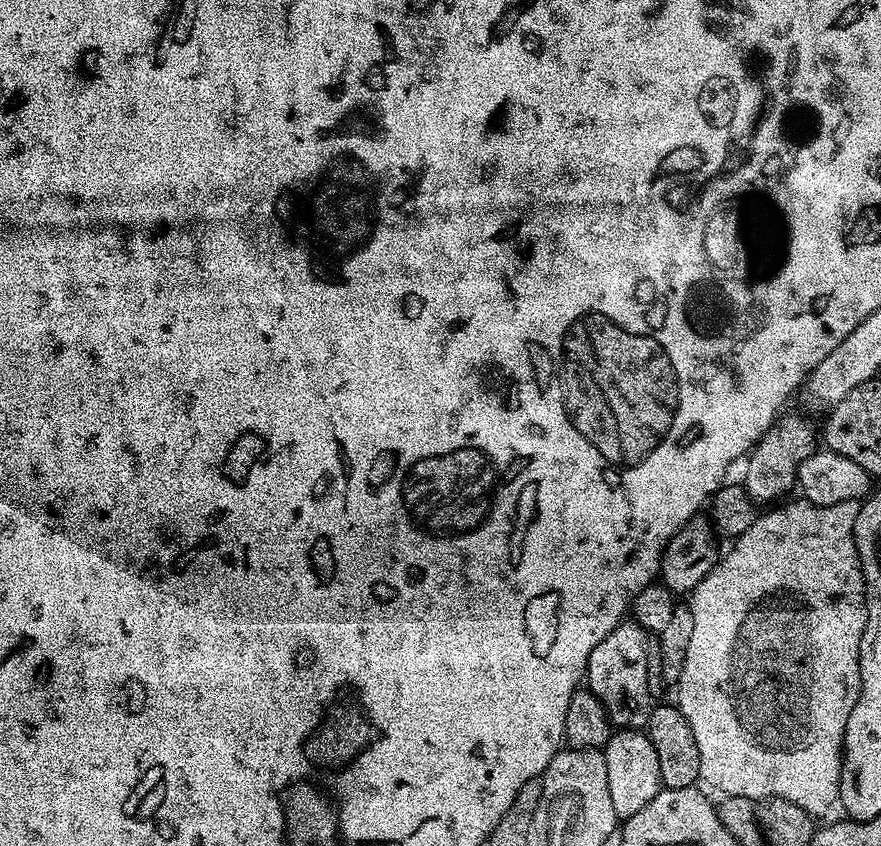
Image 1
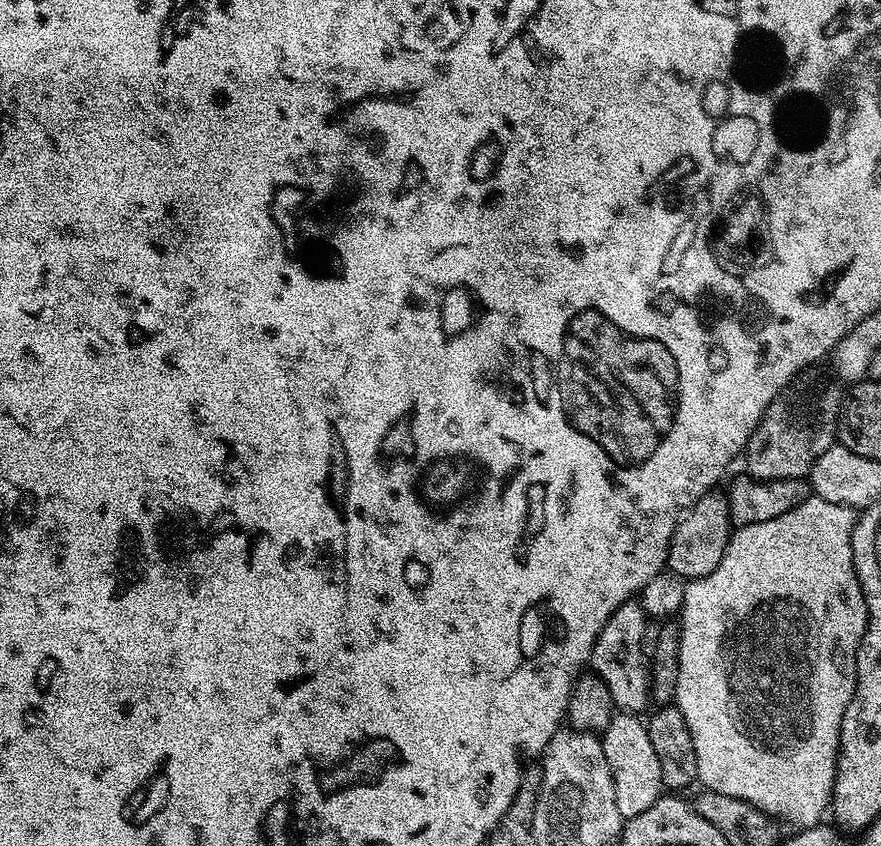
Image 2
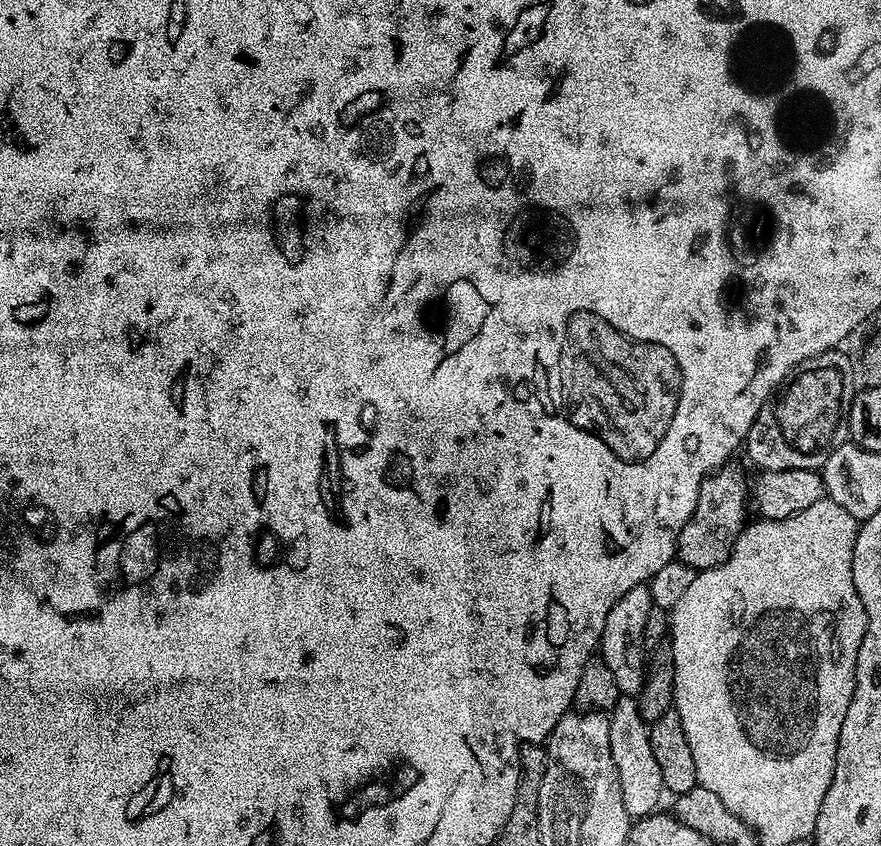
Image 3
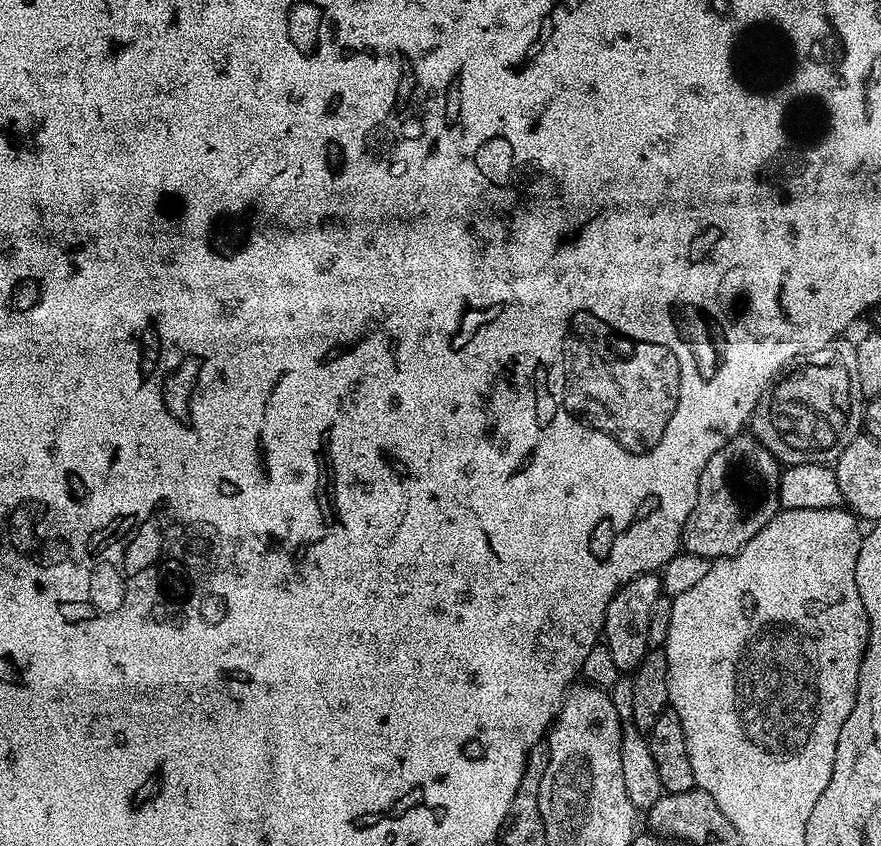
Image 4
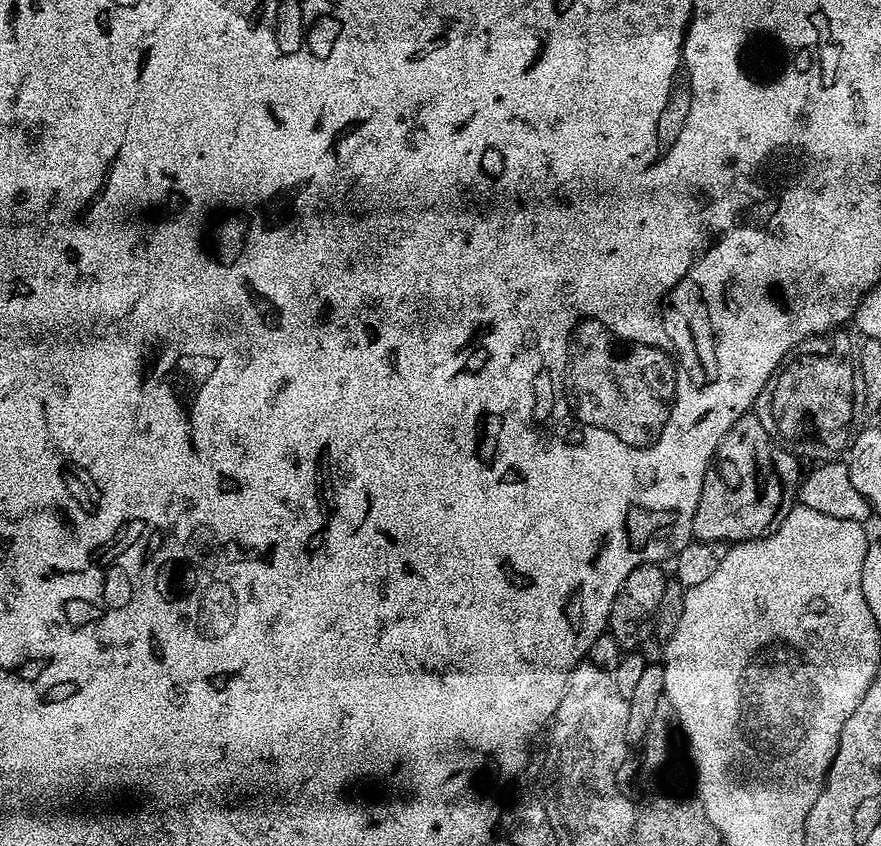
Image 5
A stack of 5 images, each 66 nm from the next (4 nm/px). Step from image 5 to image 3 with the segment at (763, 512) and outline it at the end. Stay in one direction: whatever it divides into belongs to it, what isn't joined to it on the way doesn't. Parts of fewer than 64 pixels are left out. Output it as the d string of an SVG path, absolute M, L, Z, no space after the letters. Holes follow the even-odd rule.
M732 467L717 468L698 490L694 514L690 514L686 526L682 526L676 543L676 559L686 566L697 570L717 568L728 560L736 539L746 527L748 508L750 512L750 484L744 481L742 469Z

